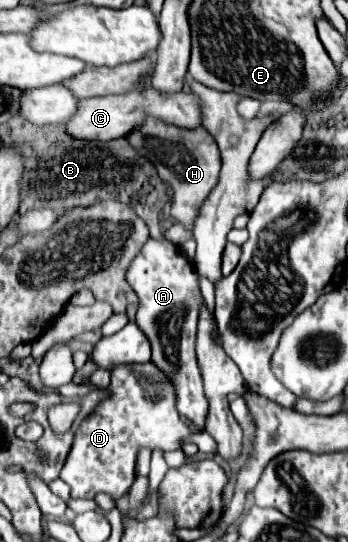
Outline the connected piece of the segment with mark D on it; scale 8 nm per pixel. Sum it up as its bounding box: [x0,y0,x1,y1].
[60,362,190,500]

